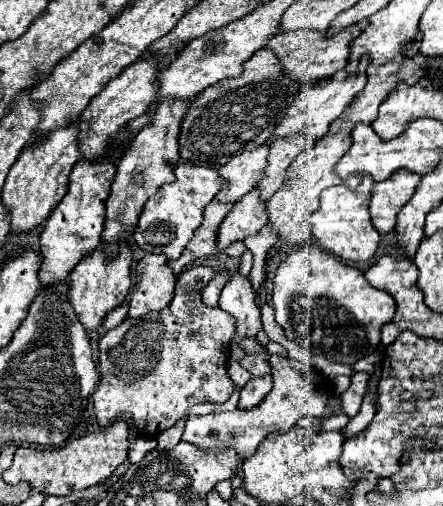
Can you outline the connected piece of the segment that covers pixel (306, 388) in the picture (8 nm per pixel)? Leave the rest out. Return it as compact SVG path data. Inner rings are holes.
M270 356L272 364L272 378L278 378L282 386L276 386L270 390L270 394L252 410L236 410L236 416L232 412L222 414L206 414L206 416L190 416L182 434L182 440L188 444L194 444L200 450L222 450L232 448L242 460L248 460L258 444L272 432L288 432L300 418L304 416L316 416L326 418L332 414L328 410L328 404L336 400L336 394L332 392L332 380L324 380L326 376L320 376L314 368L304 366L300 360Z

